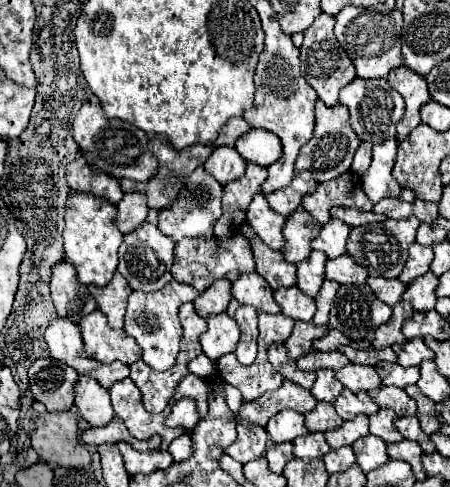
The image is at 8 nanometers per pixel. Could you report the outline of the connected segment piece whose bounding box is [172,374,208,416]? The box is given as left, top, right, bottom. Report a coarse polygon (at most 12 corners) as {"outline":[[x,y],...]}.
{"outline":[[188,374],[172,402],[188,396],[200,416],[208,412],[208,384]]}

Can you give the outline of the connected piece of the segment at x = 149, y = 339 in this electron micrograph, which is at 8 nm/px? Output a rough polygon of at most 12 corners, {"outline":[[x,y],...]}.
{"outline":[[192,284],[128,296],[124,334],[154,370],[174,366]]}

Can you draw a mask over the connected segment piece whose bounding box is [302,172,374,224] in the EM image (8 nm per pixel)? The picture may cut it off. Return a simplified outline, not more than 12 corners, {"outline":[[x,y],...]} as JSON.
{"outline":[[346,172],[302,198],[316,222],[332,206],[372,210],[360,176]]}

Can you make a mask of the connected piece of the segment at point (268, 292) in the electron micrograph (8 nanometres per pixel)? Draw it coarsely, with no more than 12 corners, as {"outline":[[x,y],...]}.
{"outline":[[258,272],[232,282],[232,296],[266,314],[278,314],[272,288]]}

